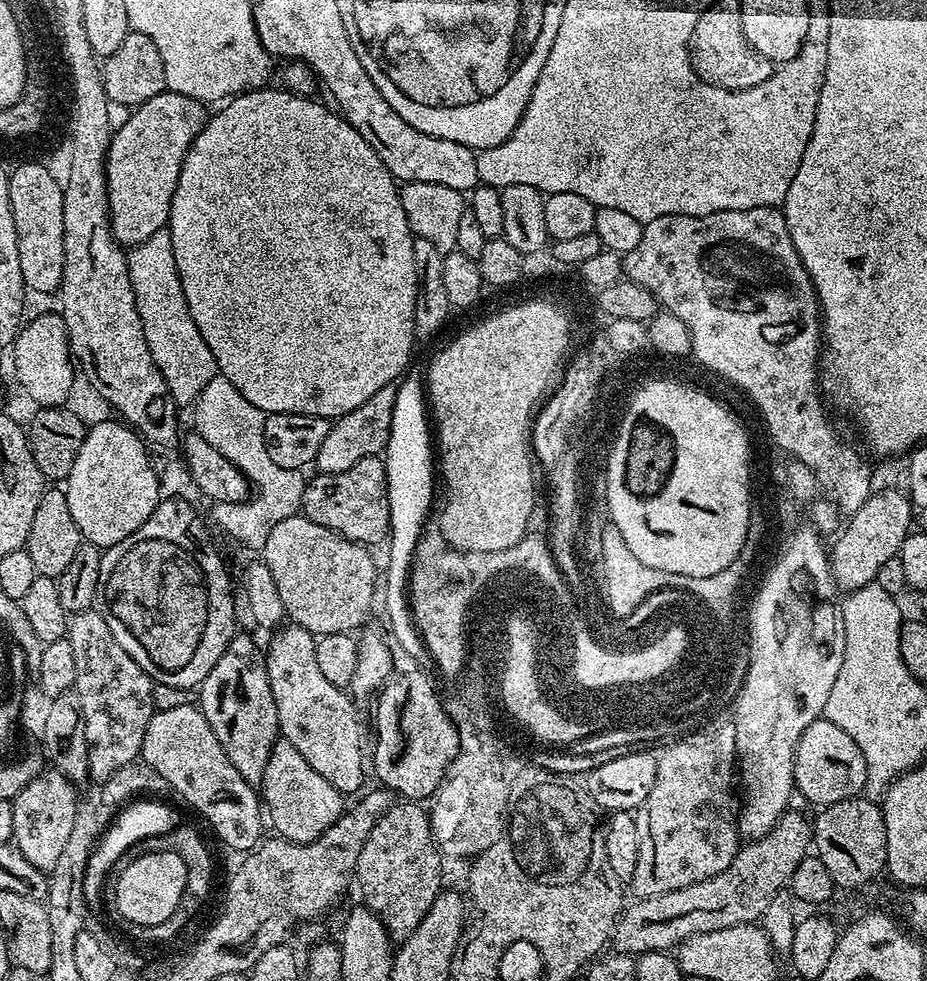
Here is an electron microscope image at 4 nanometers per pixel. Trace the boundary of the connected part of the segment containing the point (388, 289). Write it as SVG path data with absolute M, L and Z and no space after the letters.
M283 86L272 87L253 88L250 92L242 92L240 95L232 97L221 107L224 109L213 120L211 117L205 123L203 130L190 146L190 150L182 162L182 170L178 174L178 186L174 190L166 230L170 234L174 246L174 262L178 266L182 294L186 294L186 306L190 306L190 318L194 318L194 326L198 326L198 334L202 334L202 338L206 338L206 346L210 346L210 354L214 354L217 373L226 377L230 386L234 386L234 390L238 390L238 394L242 394L242 398L246 398L246 402L258 406L258 410L265 414L289 412L290 414L339 418L350 414L350 410L358 410L358 406L362 406L362 402L374 398L374 394L378 394L378 390L382 390L382 386L396 384L409 371L408 363L412 360L412 344L417 343L414 314L416 313L416 293L418 291L418 265L412 245L414 237L406 222L406 210L402 210L400 188L397 181L386 170L382 158L378 158L378 154L374 154L374 146L370 146L370 142L366 142L366 138L362 138L362 134L358 134L358 130L354 130L354 126L350 126L350 122L345 120L339 111L333 110L331 107L328 109L326 105L319 104L312 96L300 96L296 92L289 92Z

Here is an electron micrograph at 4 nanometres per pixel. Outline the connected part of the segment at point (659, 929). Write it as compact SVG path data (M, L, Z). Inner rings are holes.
M783 812L765 836L748 840L745 848L744 845L737 847L734 862L730 862L722 874L666 894L645 896L637 899L637 904L629 903L612 931L611 947L620 954L668 952L694 934L757 923L771 900L791 881L798 862L809 855L814 844L812 826L813 821L800 812Z

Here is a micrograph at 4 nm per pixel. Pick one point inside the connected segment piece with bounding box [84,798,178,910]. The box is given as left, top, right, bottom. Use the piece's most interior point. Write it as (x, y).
(145, 817)

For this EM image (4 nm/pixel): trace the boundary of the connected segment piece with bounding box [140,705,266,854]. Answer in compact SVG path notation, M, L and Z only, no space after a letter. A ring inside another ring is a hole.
M186 705L153 711L146 726L140 756L143 763L166 778L173 793L176 791L194 811L204 815L205 822L216 831L217 838L226 847L239 854L247 854L261 843L260 831L264 824L266 828L261 797L257 789L238 774L234 762L226 758L222 742L218 742L214 730L210 730L210 722L206 722L199 707Z

